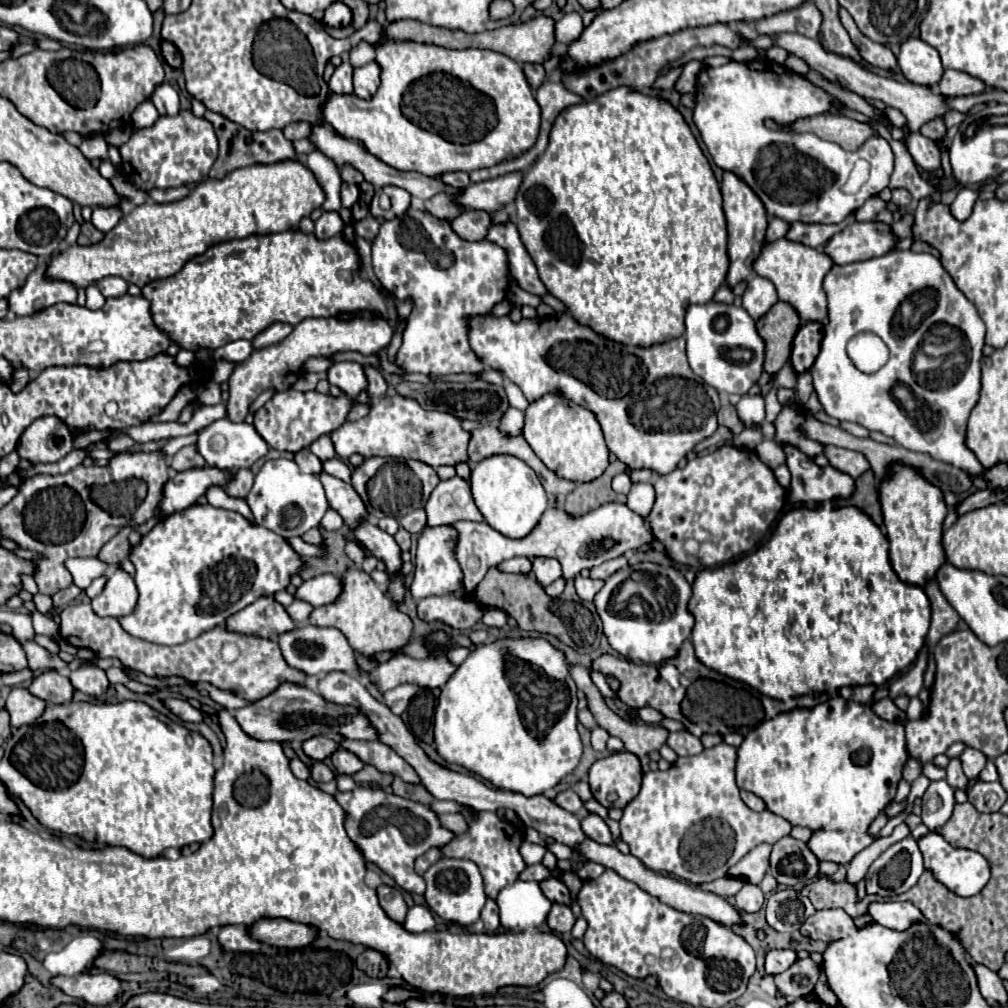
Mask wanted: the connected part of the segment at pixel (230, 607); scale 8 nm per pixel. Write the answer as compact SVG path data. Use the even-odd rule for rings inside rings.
M192 504L190 508L160 520L142 536L140 544L132 546L128 558L136 568L134 580L140 598L136 610L130 616L120 618L120 626L132 636L166 646L198 638L206 630L224 624L232 614L260 596L274 596L276 592L286 590L292 576L306 568L306 562L286 538L264 530L264 526L256 526L242 514L210 504ZM226 560L252 560L252 576L246 576L246 568L234 568L234 574L226 576L226 586L216 590L216 594L204 596L200 576Z

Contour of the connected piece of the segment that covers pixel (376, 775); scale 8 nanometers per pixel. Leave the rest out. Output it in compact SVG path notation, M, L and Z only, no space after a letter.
M368 764L360 772L356 772L352 778L356 780L356 784L376 784L380 788L388 788L392 784L392 774L384 774Z

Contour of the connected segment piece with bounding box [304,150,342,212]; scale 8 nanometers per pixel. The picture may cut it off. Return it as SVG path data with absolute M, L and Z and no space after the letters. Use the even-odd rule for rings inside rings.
M312 150L304 156L304 162L308 164L308 168L314 172L314 176L318 178L318 182L322 184L324 192L326 192L326 200L322 204L322 210L340 210L342 208L342 200L340 200L340 174L334 166L334 162L330 158L326 158L322 152Z

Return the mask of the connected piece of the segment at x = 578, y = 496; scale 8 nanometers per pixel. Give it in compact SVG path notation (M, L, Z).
M614 460L610 462L610 466L604 470L604 474L600 478L594 478L592 482L584 482L578 484L576 490L572 490L572 494L568 494L568 502L564 504L564 510L572 516L572 518L582 518L584 514L600 508L606 502L626 502L624 494L616 494L610 488L610 482L616 474L624 472L628 466L624 466L624 462Z

